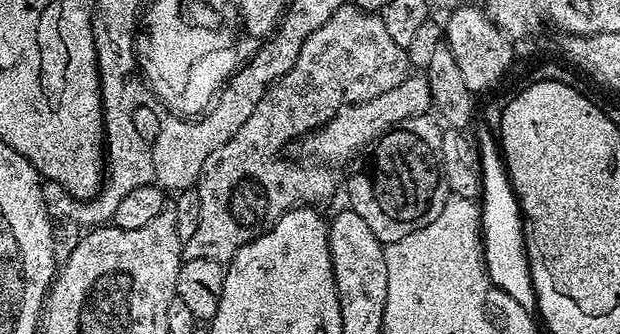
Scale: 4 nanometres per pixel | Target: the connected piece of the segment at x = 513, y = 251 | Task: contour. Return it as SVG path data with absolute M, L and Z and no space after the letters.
M483 121L475 125L475 136L481 155L481 228L482 245L485 248L485 266L491 282L503 290L506 298L524 310L534 312L537 298L534 291L533 276L530 273L528 253L524 244L523 214L517 197L513 193L504 160L500 154L496 134Z

